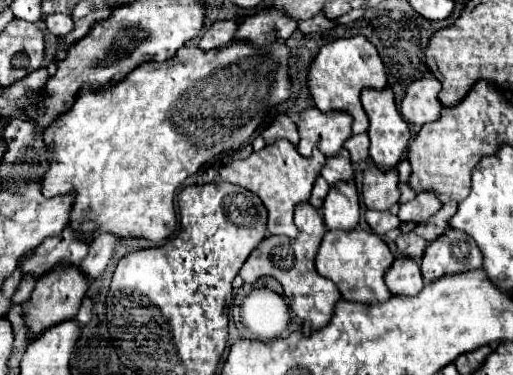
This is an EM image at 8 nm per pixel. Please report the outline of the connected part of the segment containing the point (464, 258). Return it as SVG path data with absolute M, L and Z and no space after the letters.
M448 228L446 234L430 242L420 262L426 284L446 274L476 270L480 266L482 266L482 252L474 242L474 238L454 228Z

